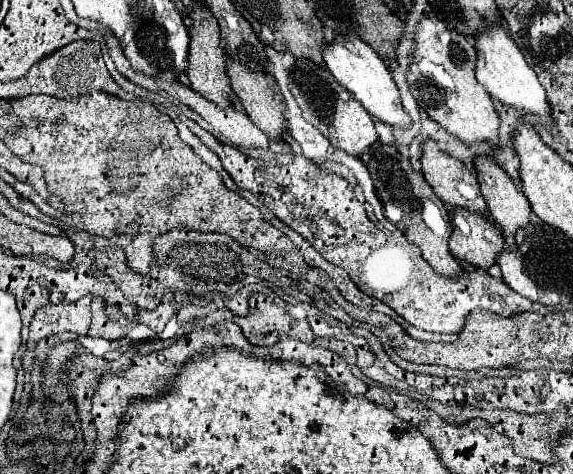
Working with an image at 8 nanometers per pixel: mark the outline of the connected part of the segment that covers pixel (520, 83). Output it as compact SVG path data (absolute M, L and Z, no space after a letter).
M494 26L486 32L482 32L476 38L476 50L478 50L478 62L476 62L476 80L486 88L486 92L512 108L518 108L522 116L536 116L542 126L552 126L550 116L550 102L546 98L546 90L536 78L536 72L526 64L524 54L518 50L518 46L508 36L508 30L504 26Z

